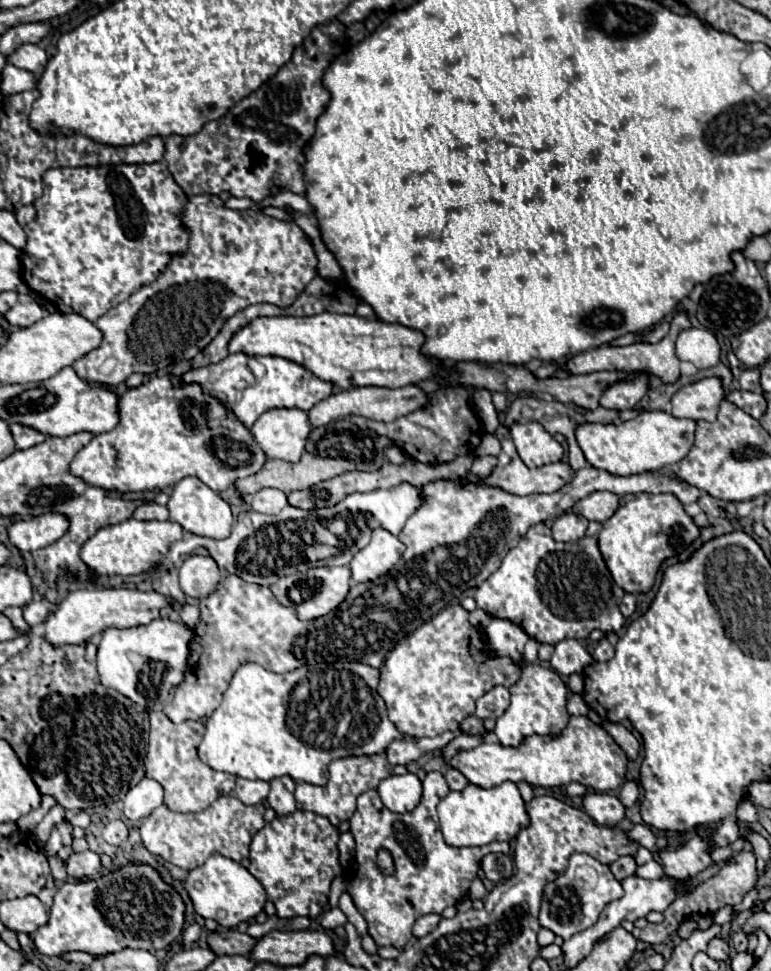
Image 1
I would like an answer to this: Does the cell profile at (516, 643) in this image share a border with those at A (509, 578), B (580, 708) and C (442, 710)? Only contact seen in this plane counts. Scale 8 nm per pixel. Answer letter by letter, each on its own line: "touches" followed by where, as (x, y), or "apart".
A: touches (514, 623)
B: apart
C: touches (506, 655)

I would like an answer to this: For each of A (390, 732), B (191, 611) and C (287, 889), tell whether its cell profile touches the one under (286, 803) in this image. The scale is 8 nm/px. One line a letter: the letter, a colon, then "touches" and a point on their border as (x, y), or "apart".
A: touches (282, 776)
B: apart
C: touches (288, 814)

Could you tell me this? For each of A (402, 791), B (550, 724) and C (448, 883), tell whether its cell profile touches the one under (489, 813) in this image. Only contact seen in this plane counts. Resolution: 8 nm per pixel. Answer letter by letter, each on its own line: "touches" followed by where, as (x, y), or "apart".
A: apart
B: apart
C: touches (458, 846)

